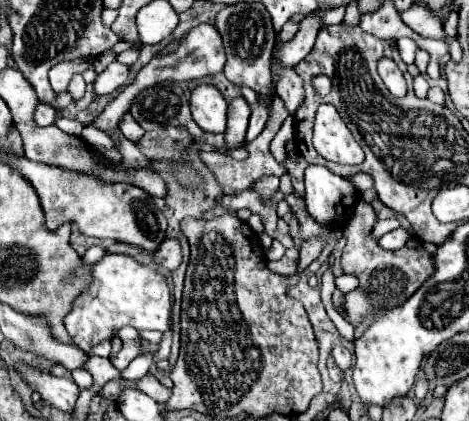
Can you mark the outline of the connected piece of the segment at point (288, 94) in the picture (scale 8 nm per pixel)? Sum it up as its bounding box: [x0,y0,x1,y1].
[276,69,305,117]

